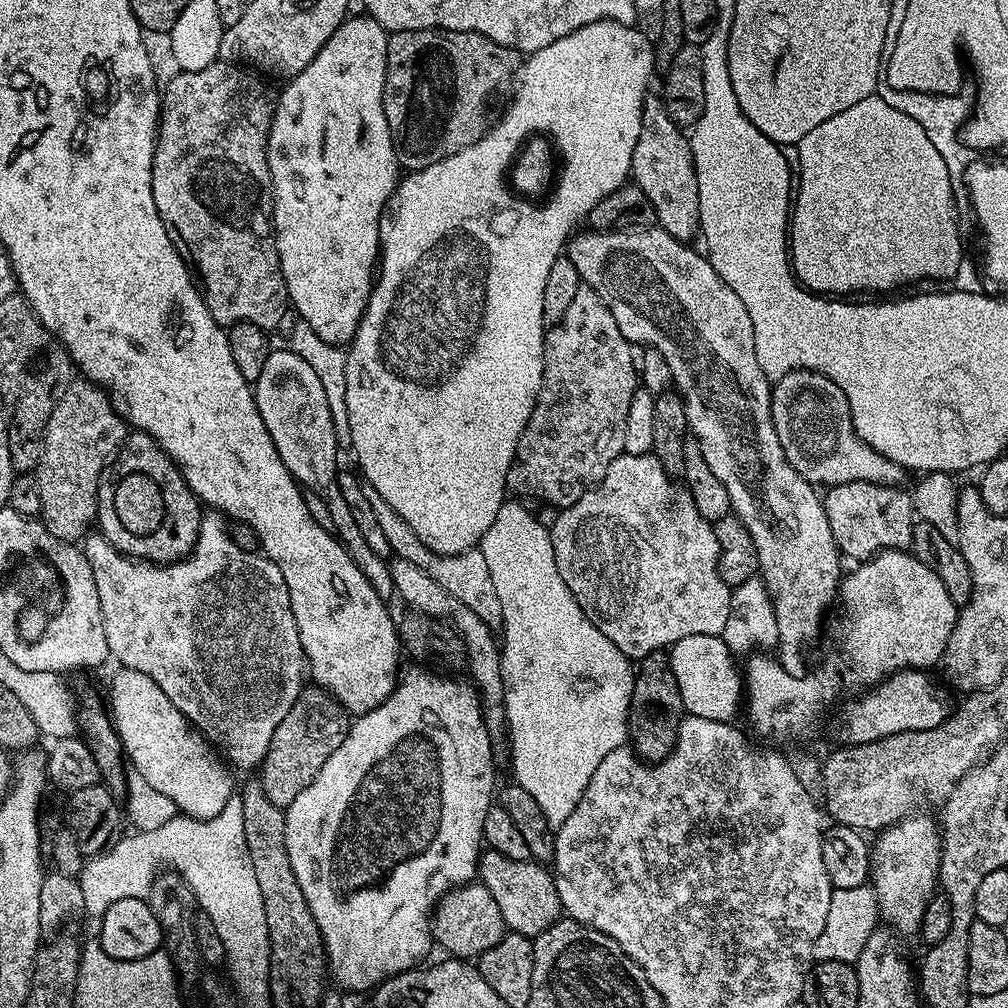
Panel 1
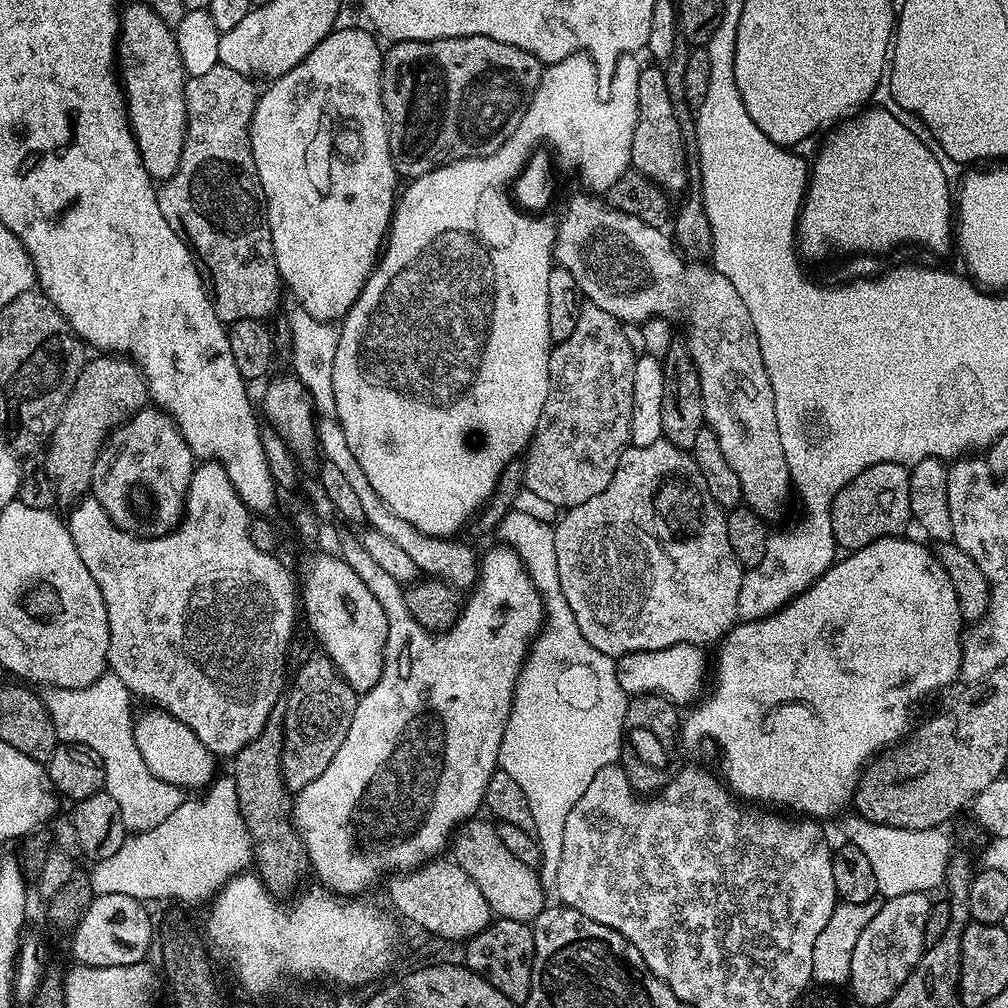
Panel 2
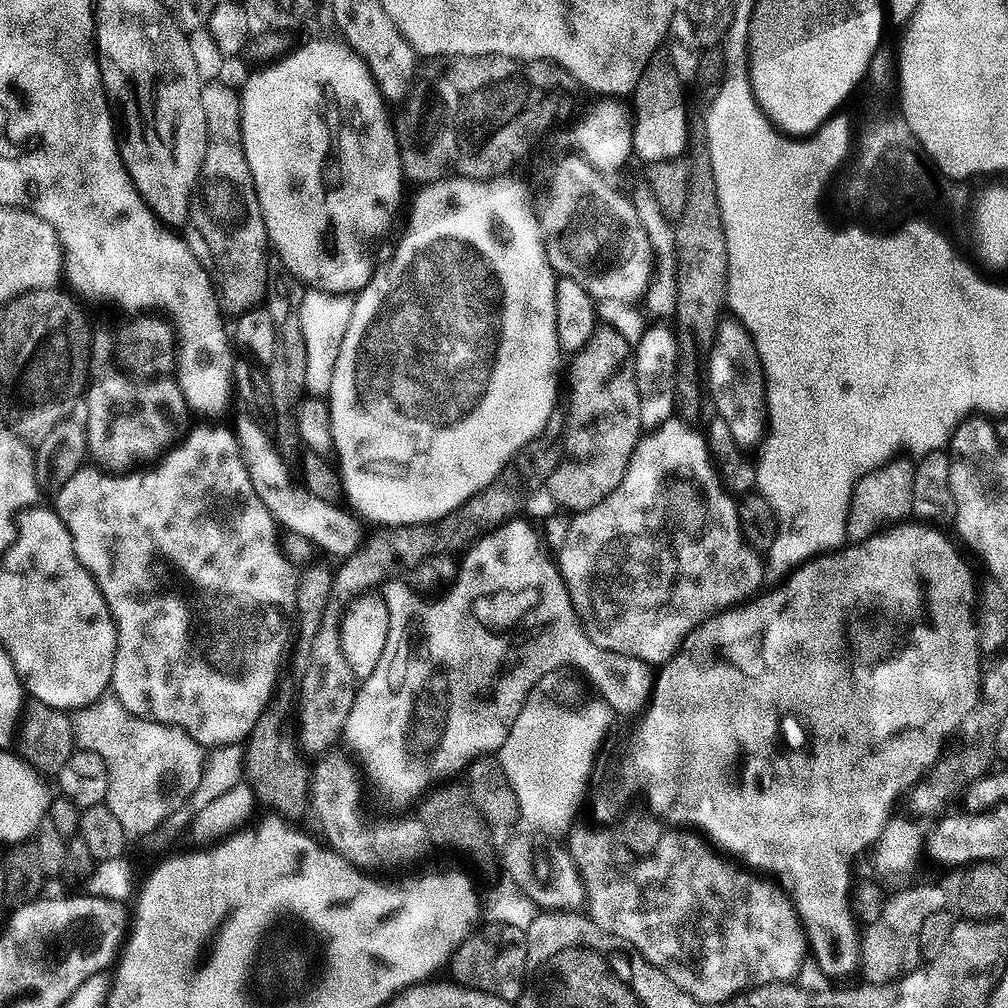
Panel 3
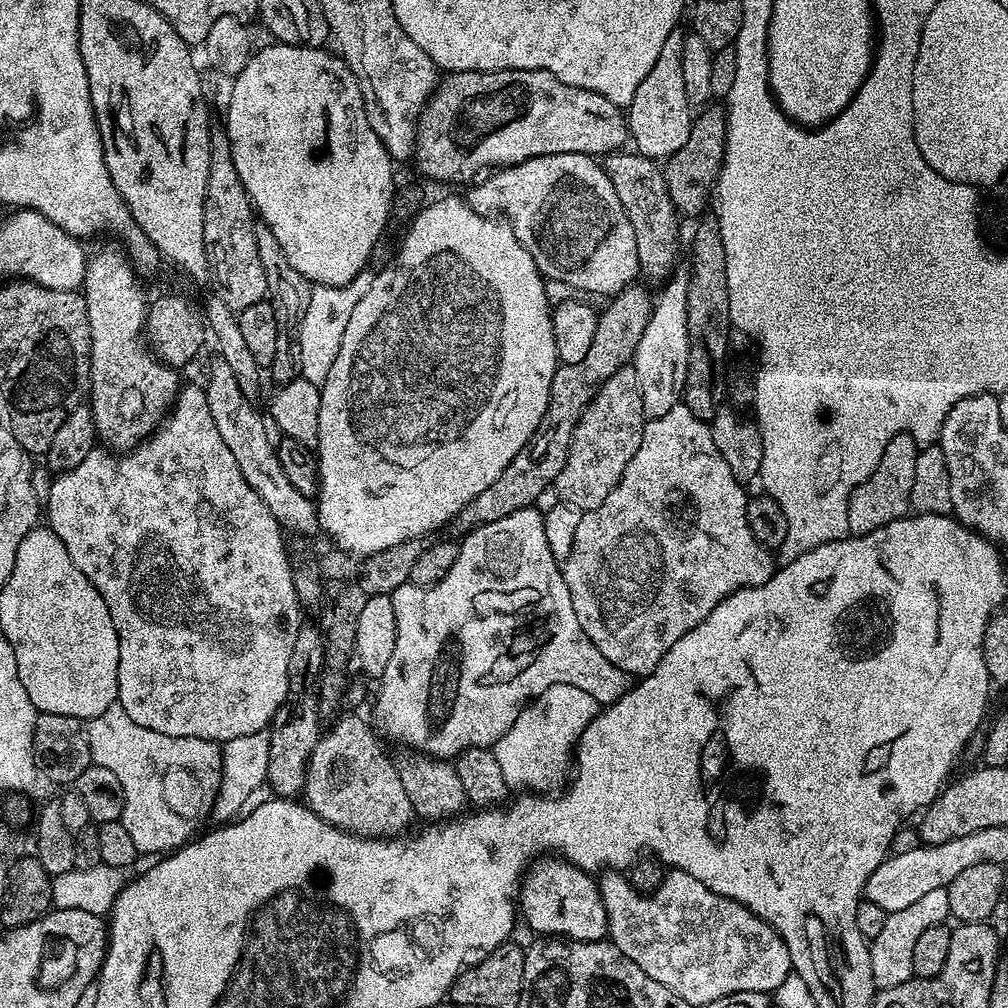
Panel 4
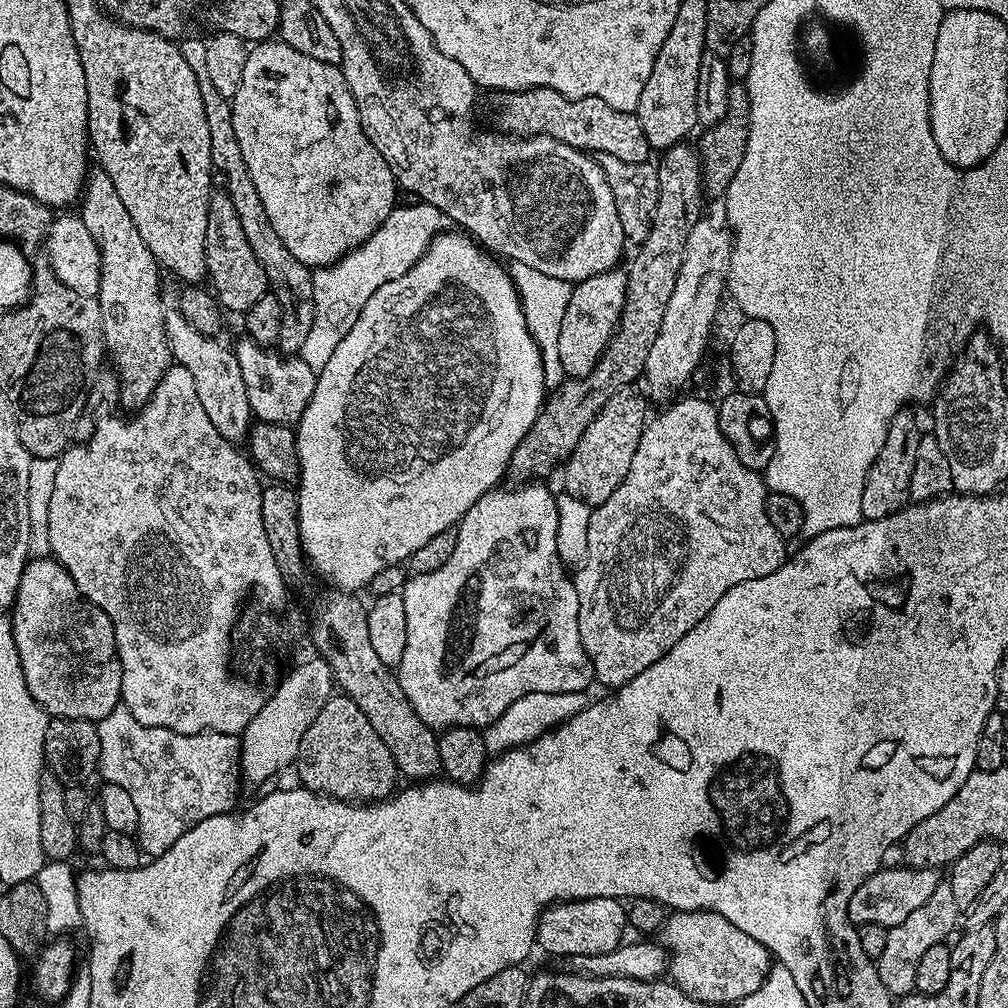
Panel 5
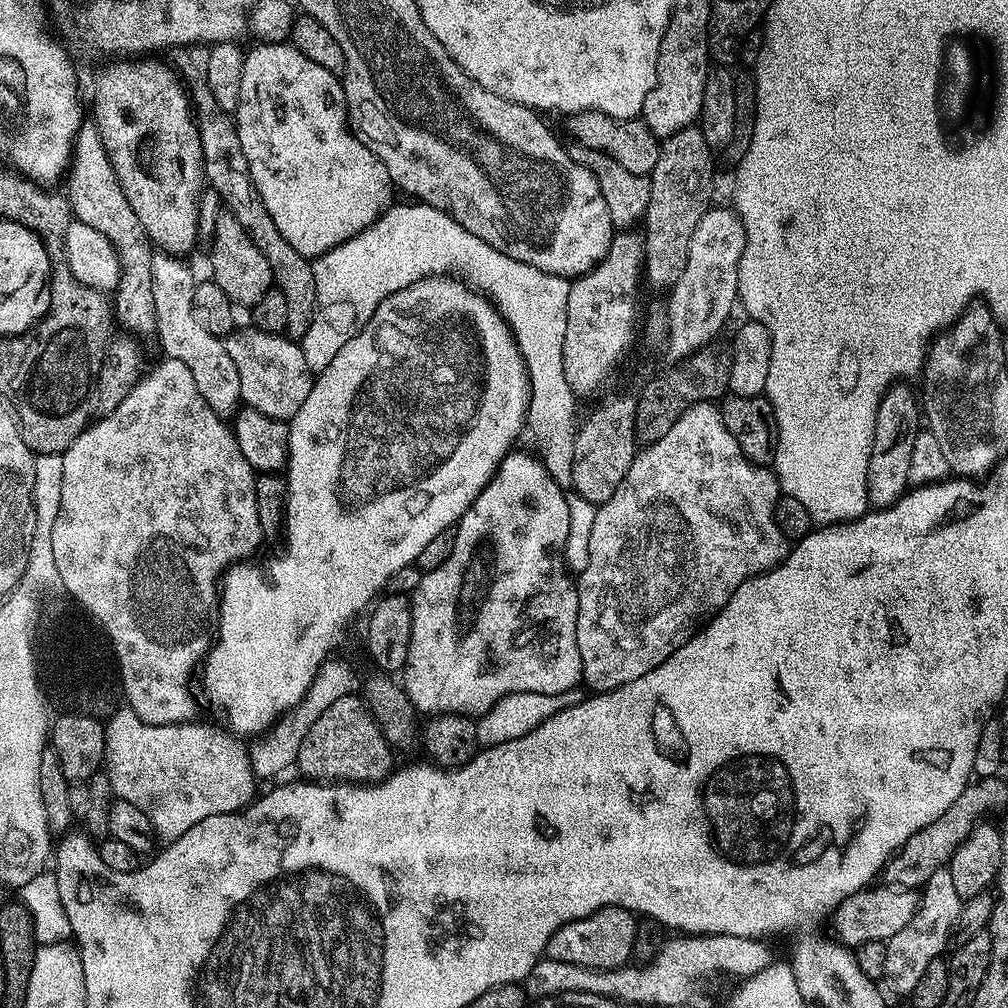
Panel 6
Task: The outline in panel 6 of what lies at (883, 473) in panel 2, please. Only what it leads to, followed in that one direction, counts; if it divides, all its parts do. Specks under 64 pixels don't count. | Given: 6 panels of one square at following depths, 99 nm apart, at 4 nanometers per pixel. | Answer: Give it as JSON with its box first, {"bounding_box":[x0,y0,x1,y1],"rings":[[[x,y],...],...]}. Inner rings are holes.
{"bounding_box":[868,382,922,509],"rings":[[[893,382],[880,397],[868,467],[868,503],[873,509],[889,508],[910,488],[910,454],[914,438],[922,430],[922,404],[917,389],[915,392],[908,384],[911,383]]]}

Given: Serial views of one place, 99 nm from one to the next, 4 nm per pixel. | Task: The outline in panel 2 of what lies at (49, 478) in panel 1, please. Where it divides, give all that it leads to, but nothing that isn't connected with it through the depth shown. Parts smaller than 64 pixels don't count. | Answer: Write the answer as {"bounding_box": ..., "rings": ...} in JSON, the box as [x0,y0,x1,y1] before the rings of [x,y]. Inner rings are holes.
{"bounding_box":[42,354,150,501],"rings":[[[96,354],[93,357],[85,363],[82,374],[78,374],[78,382],[74,382],[74,390],[70,390],[66,398],[46,444],[48,457],[42,460],[42,467],[61,501],[79,501],[91,489],[94,462],[98,462],[98,454],[104,449],[108,435],[150,400],[144,373],[131,359],[119,354]]]}

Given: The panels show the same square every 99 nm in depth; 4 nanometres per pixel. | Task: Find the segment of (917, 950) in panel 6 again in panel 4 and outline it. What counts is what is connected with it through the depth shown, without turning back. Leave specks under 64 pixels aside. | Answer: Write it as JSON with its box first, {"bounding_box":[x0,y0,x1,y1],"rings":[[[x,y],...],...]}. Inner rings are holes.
{"bounding_box":[870,888,949,989],"rings":[[[947,888],[930,890],[930,894],[918,898],[918,902],[913,902],[904,910],[888,913],[878,938],[870,942],[870,970],[874,974],[877,989],[902,986],[902,982],[913,979],[914,946],[922,930],[930,930],[930,926],[945,923],[949,916]]]}

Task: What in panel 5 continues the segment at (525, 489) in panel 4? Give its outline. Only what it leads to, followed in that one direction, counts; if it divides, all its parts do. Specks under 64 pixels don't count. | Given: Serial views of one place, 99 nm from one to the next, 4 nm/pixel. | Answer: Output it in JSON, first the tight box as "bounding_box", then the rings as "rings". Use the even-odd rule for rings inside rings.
{"bounding_box":[507,142,706,482],"rings":[[[681,142],[663,149],[661,160],[656,164],[658,174],[658,206],[654,206],[654,218],[652,219],[652,229],[650,234],[635,249],[636,257],[632,260],[632,265],[626,268],[628,281],[626,282],[626,298],[622,306],[620,323],[616,332],[610,338],[604,353],[600,355],[600,361],[586,374],[577,380],[568,378],[559,388],[551,393],[541,408],[534,426],[518,442],[514,454],[508,463],[507,475],[513,476],[516,482],[540,482],[550,475],[557,466],[567,461],[568,455],[578,446],[578,438],[594,422],[598,410],[618,394],[618,390],[635,385],[644,375],[646,357],[650,354],[650,346],[654,346],[654,338],[658,338],[658,330],[662,327],[662,314],[666,314],[666,305],[670,303],[670,294],[674,294],[674,282],[678,282],[678,270],[682,268],[682,258],[686,250],[686,238],[690,238],[690,230],[702,218],[700,207],[706,201],[706,192],[702,187],[702,159],[699,151],[695,147],[691,148],[691,143]]]}

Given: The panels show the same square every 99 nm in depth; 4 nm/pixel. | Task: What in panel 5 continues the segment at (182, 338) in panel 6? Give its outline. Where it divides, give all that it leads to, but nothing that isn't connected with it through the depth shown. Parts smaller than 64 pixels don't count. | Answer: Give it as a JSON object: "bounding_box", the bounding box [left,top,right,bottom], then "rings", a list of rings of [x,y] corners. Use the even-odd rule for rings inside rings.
{"bounding_box":[164,307,254,445],"rings":[[[165,307],[164,325],[172,359],[194,374],[194,390],[198,390],[198,399],[206,409],[214,430],[218,430],[218,434],[222,434],[222,438],[231,444],[243,445],[254,417],[250,410],[250,398],[246,398],[246,382],[242,382],[242,369],[238,367],[235,351],[229,345],[227,348],[219,344],[221,341],[217,337],[208,336],[197,325],[191,324],[180,313],[179,307]]]}

